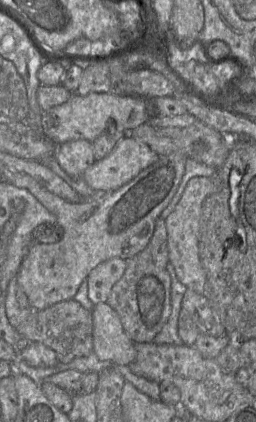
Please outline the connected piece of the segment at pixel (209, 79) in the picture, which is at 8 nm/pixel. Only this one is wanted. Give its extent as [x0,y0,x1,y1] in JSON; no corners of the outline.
[169,39,239,94]

